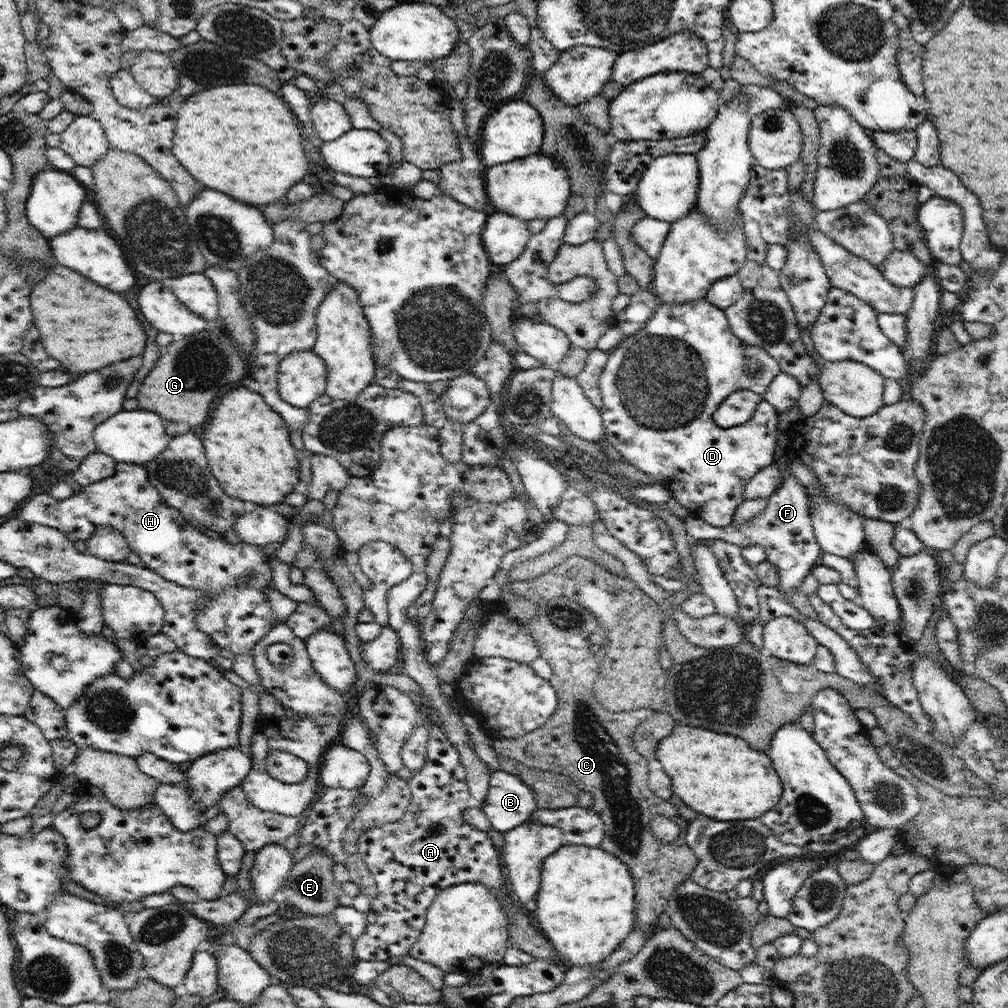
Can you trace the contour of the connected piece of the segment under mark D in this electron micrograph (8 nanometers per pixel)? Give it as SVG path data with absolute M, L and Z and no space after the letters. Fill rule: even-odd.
M707 299L682 302L682 305L666 305L662 302L656 310L654 317L649 320L642 331L639 331L635 335L625 337L624 340L609 353L607 364L599 378L599 387L601 397L603 398L603 407L600 408L600 412L603 414L605 438L607 442L612 445L613 449L616 449L616 451L624 457L626 462L648 474L652 474L652 476L658 478L662 484L666 484L667 489L670 490L670 494L672 494L686 510L689 510L689 514L694 518L705 520L712 526L726 526L733 521L736 507L746 499L745 488L750 480L752 480L752 477L757 472L760 472L761 468L766 468L769 464L775 462L774 449L776 448L776 442L780 434L778 429L778 421L780 418L779 412L774 406L764 400L758 403L752 418L748 420L748 422L739 424L736 427L720 428L720 426L715 423L712 415L716 412L718 405L723 400L726 400L726 397L734 391L752 390L752 392L764 394L770 382L772 382L779 373L781 373L780 364L770 356L770 353L766 352L764 348L760 348L760 346L754 347L750 346L750 344L746 346L746 344L742 343L730 331L724 310L718 309L718 307L712 305ZM750 358L756 358L756 360L762 364L762 367L760 367L756 373L746 373L746 364L748 364Z

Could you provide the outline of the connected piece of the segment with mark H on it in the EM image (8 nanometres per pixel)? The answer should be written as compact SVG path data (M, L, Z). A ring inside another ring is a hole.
M117 462L112 476L82 487L78 494L58 500L48 493L31 495L20 509L20 518L29 523L38 523L63 532L72 542L86 542L96 528L110 525L120 531L132 551L137 552L142 566L153 570L164 580L176 586L203 590L211 596L209 604L197 610L197 627L208 633L220 648L226 648L234 654L252 654L254 646L262 640L277 621L277 614L268 603L267 588L274 585L274 574L271 562L273 555L262 551L258 545L245 542L229 543L213 539L194 528L178 509L172 508L150 481L150 473L140 464Z

